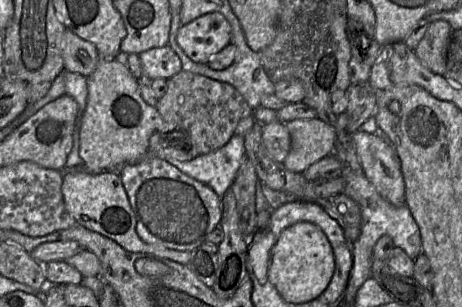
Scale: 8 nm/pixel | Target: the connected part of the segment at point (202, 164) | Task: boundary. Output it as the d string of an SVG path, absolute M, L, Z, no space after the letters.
M234 133L224 147L214 152L187 161L172 159L167 162L209 186L221 197L232 186L246 157L244 143L243 136Z

